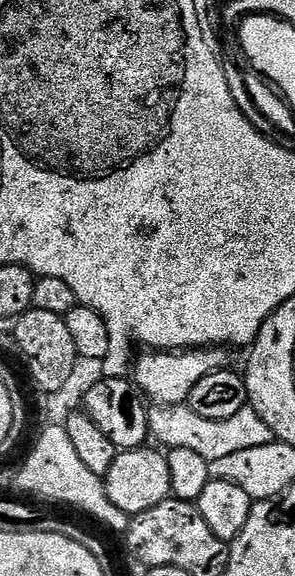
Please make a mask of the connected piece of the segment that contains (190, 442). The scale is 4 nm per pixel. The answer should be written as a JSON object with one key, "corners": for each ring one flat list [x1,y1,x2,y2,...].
{"corners":[[186,404,161,405,152,408,149,413,149,433,152,438,167,444,168,450,188,449,197,451,207,462,213,459,225,459,225,455,234,455,237,451,249,451,249,447,261,447,276,440,274,431,250,407,237,411,233,419,214,421,201,419]]}

